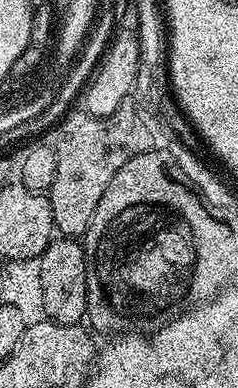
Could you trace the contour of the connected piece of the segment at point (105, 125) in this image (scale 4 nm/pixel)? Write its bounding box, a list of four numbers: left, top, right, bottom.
[49,102,152,237]

